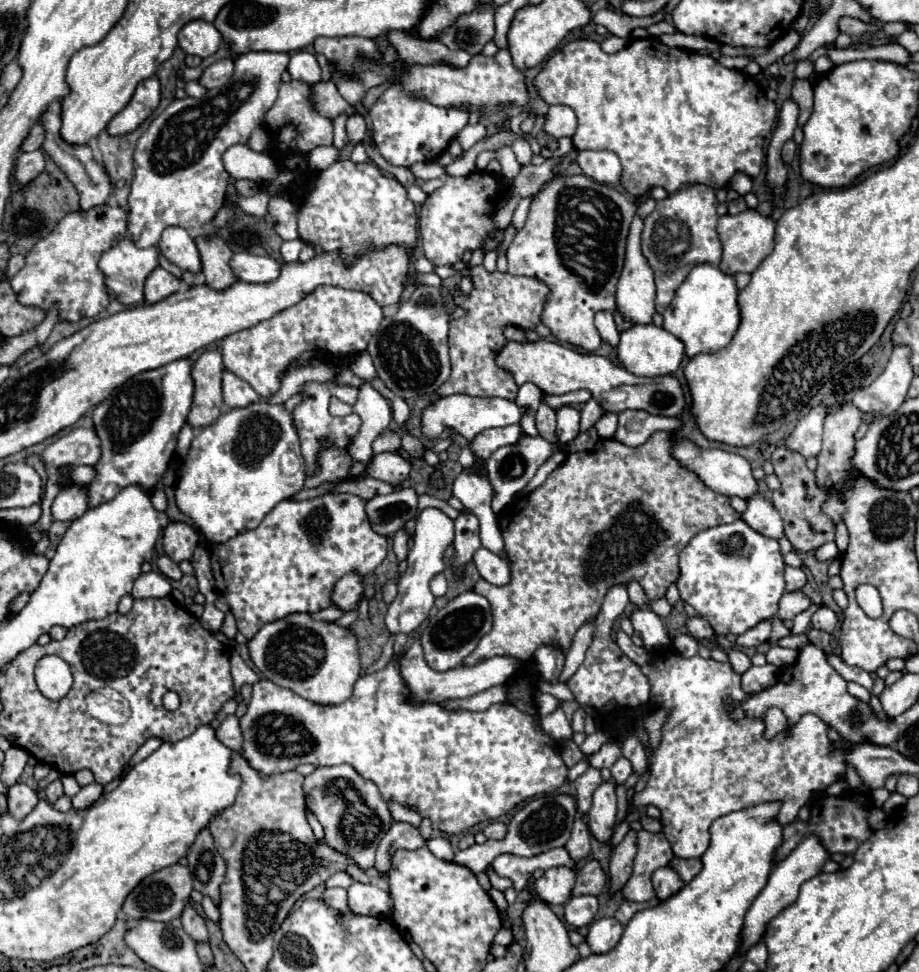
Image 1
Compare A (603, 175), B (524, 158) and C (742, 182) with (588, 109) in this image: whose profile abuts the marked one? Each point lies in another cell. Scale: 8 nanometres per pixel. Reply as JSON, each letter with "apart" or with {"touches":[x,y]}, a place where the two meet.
{"A":{"touches":[613,153]},"B":"apart","C":{"touches":[740,172]}}

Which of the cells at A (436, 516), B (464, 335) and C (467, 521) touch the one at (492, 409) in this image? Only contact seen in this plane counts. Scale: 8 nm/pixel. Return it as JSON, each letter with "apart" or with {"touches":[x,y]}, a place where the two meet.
{"A":"apart","B":{"touches":[476,396]},"C":"apart"}

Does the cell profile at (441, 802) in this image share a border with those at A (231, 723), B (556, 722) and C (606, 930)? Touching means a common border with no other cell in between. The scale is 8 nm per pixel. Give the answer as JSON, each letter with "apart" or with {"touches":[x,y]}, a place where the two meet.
{"A":{"touches":[241,734]},"B":{"touches":[547,734]},"C":"apart"}

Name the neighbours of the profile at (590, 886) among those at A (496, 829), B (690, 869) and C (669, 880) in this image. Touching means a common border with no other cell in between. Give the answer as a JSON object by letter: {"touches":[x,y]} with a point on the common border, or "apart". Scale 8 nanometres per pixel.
{"A":"apart","B":"apart","C":"apart"}

